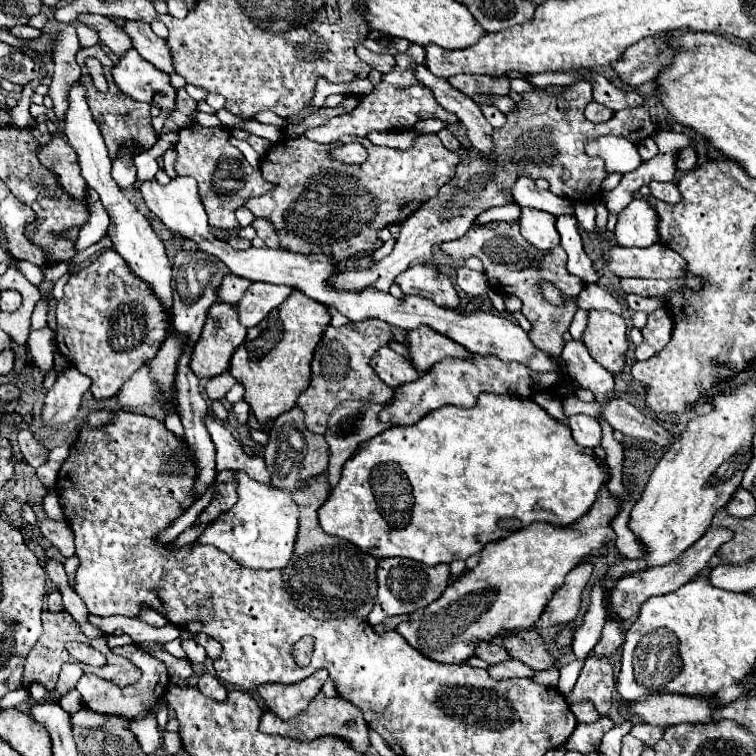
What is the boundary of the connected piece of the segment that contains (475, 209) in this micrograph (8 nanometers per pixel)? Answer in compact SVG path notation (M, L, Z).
M576 82L570 88L534 88L534 92L524 94L524 100L518 102L518 108L506 114L508 122L502 128L496 128L494 138L494 158L486 158L470 148L470 156L460 162L456 176L440 188L440 192L422 204L406 222L402 222L400 238L394 250L376 262L368 270L346 270L334 276L334 286L338 288L366 288L374 286L382 292L388 292L394 278L412 264L435 264L432 248L444 240L456 240L466 234L474 218L492 206L504 206L512 200L512 186L518 176L546 178L550 182L550 192L574 202L596 200L600 198L600 186L606 178L604 160L598 156L586 154L586 142L600 136L616 134L624 136L630 142L638 144L648 138L656 126L648 108L630 108L618 110L608 122L594 124L586 120L584 108L592 102L592 84Z

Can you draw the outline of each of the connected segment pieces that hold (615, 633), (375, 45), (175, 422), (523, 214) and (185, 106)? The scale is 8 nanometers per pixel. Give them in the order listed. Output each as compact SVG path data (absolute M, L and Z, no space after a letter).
M608 618L608 622L606 622L606 626L602 630L602 640L600 640L600 644L596 644L594 652L598 656L612 656L622 644L624 644L624 634L620 630L618 620Z
M374 30L364 40L364 46L368 50L372 50L372 52L378 52L378 54L392 54L392 56L396 56L400 52L406 52L410 42L406 42L402 38L392 38L392 36L386 36L386 34Z
M169 413L165 416L164 423L166 428L178 437L184 437L184 428L177 413Z
M520 206L520 218L518 218L520 234L538 250L548 252L550 248L560 244L560 236L554 224L556 224L554 214Z
M180 88L178 90L178 100L176 100L176 110L178 112L182 112L182 114L186 114L186 116L190 116L194 110L196 110L196 100L192 100L190 96L188 96L188 92L186 92L186 88Z

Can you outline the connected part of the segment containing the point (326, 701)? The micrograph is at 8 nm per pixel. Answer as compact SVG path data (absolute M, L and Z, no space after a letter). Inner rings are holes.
M322 692L302 712L302 724L298 724L294 720L284 722L278 716L274 716L272 712L264 712L264 716L260 720L260 732L280 734L280 736L288 736L288 738L294 738L294 740L302 740L302 742L310 742L310 740L316 740L320 736L336 736L336 738L346 740L356 752L362 752L362 754L370 748L368 726L362 720L362 712L356 706L344 702L342 698L338 698L338 696L336 698L326 698Z

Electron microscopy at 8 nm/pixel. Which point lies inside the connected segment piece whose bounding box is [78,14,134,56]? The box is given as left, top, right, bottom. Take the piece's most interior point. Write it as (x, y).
(112, 36)

